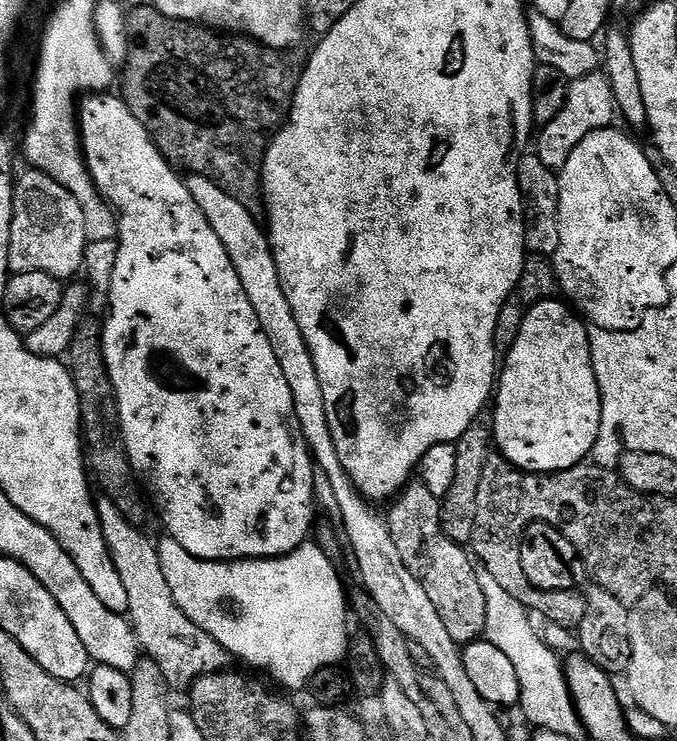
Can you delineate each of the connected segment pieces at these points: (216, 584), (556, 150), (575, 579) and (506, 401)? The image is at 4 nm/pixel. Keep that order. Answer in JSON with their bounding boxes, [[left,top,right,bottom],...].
[[158,534,350,689],[534,70,617,170],[520,521,630,674],[491,298,602,474]]

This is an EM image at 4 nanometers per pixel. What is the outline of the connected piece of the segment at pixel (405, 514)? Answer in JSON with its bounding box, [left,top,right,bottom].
[386,478,486,646]

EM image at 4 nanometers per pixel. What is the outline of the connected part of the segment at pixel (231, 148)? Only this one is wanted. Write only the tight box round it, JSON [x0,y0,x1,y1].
[122,2,305,217]

